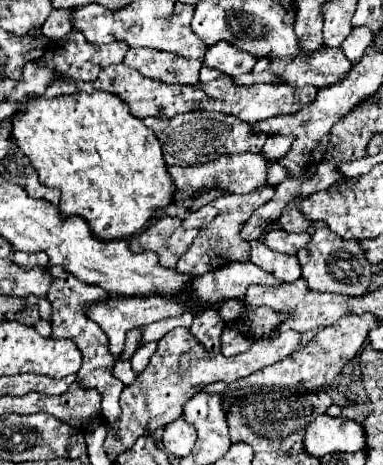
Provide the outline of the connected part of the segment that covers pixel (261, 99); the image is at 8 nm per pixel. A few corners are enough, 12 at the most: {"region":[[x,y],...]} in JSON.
{"region":[[227,74],[195,82],[197,110],[249,124],[299,112],[317,88],[237,86]]}

